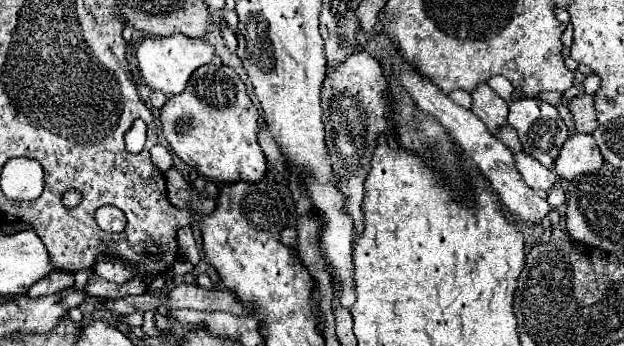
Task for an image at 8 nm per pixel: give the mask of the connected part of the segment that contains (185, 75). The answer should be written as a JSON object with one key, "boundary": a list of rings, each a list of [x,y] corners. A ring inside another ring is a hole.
{"boundary":[[[185,35],[149,37],[137,47],[137,63],[141,77],[151,89],[159,89],[165,95],[177,95],[185,89],[191,73],[213,59],[213,47],[205,39],[193,39]]]}

